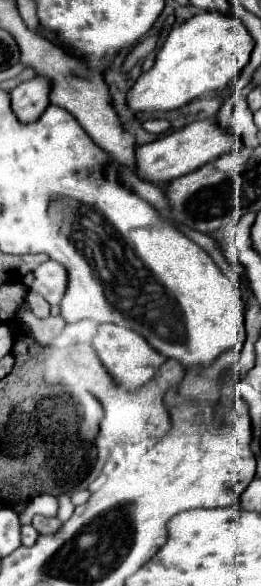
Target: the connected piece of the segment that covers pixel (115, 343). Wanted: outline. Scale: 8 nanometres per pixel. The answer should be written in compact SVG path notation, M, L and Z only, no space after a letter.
M102 323L98 327L98 333L96 333L92 345L94 345L98 357L102 359L104 367L114 377L114 381L126 389L138 389L146 381L150 381L154 377L154 373L158 371L158 367L166 361L158 351L154 351L146 343L146 339L142 335L138 335L136 331L132 331L128 327L120 327L114 323Z

